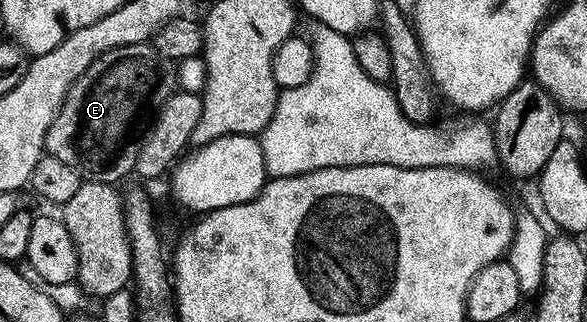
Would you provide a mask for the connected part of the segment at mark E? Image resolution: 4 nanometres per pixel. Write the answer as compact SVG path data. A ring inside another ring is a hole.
M150 43L109 50L73 82L47 131L46 155L61 158L61 162L73 166L80 174L118 185L119 180L135 171L139 128L146 129L159 107L176 91L176 65L161 58Z

